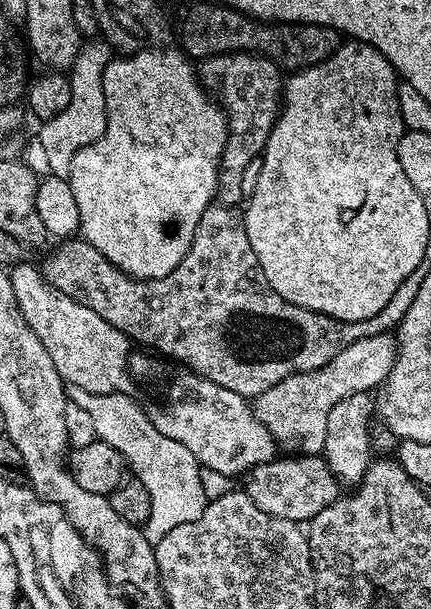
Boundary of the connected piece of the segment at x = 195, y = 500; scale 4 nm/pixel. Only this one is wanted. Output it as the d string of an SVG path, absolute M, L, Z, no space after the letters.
M71 385L67 389L67 397L63 423L70 446L73 449L87 447L87 443L95 440L107 443L119 451L132 476L147 491L149 514L143 532L148 541L156 543L167 535L167 531L179 527L179 523L191 523L203 515L207 496L205 485L201 482L203 470L195 455L191 455L183 443L175 443L175 439L159 435L149 422L148 412L140 409L129 393L92 393Z

